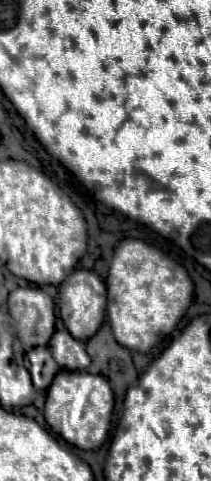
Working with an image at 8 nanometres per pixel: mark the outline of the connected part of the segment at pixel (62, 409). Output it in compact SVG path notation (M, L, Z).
M59 371L47 391L45 421L67 443L79 449L99 449L107 437L113 411L113 391L103 375L85 371Z

